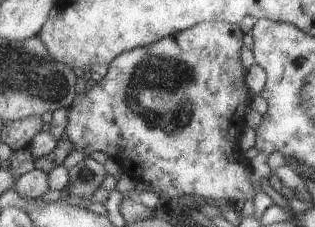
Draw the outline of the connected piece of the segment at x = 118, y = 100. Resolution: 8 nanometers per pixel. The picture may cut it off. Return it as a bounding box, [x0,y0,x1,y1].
[62,21,255,207]

